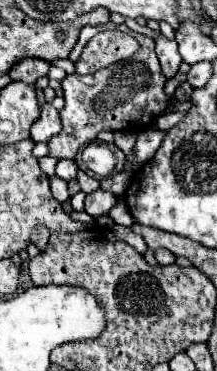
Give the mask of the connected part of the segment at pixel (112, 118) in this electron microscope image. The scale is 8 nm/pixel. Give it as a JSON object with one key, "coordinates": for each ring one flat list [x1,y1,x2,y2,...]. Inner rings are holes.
{"coordinates":[[134,33,134,36,141,48,129,60,115,62,95,74,65,76,61,82,65,98,65,108,61,110,63,130,49,140,49,156,75,158,79,148,93,142,99,132,141,130,153,124,153,120,165,110,169,98,163,94,165,76,155,54,155,42,143,34]]}

